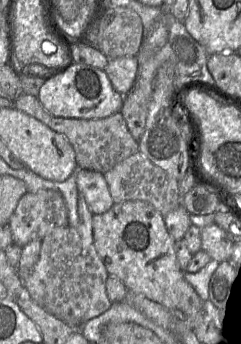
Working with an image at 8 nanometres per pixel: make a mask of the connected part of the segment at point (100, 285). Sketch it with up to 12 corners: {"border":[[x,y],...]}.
{"border":[[93,213],[41,240],[22,283],[72,328],[106,312]]}

